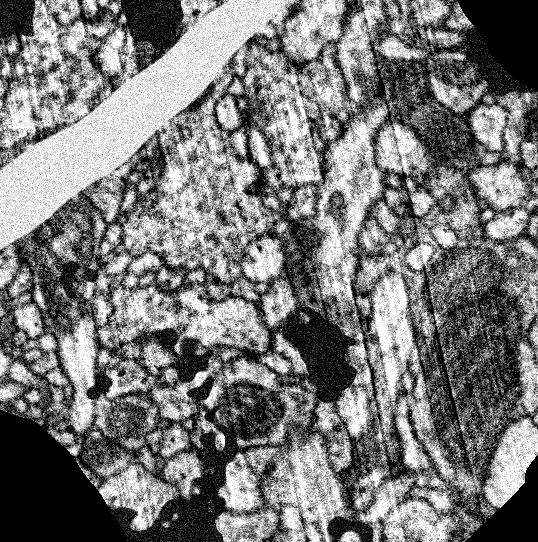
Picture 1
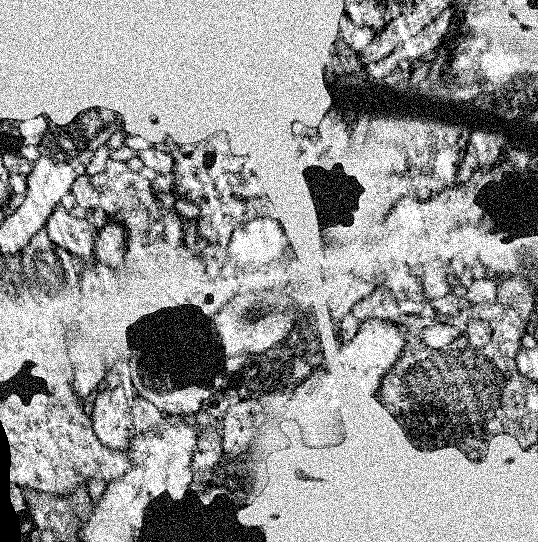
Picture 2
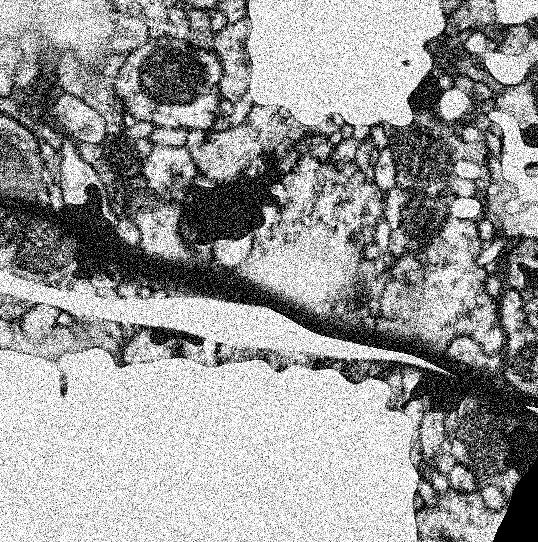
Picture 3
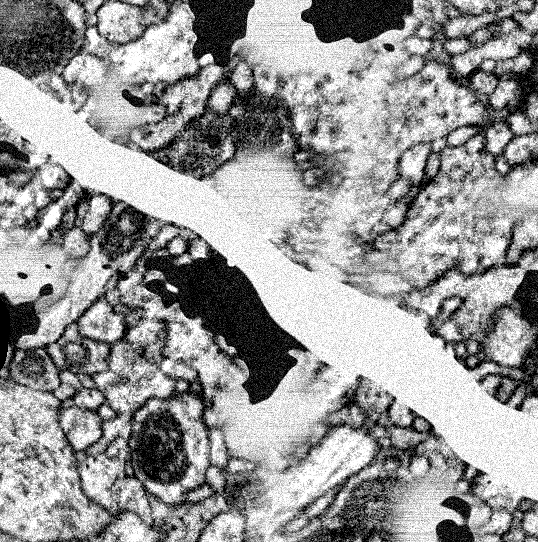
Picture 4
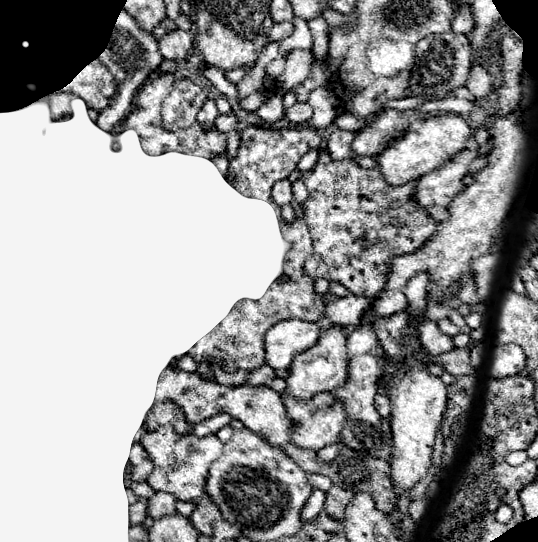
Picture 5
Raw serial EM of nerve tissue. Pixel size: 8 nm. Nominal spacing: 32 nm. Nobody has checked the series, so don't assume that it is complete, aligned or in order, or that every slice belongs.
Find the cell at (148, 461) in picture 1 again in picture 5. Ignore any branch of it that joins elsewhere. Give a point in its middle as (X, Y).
(138, 512)

